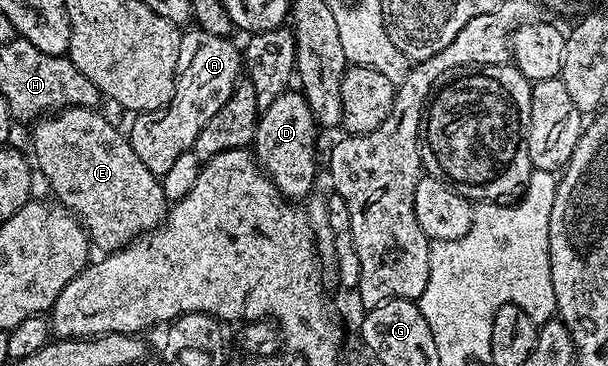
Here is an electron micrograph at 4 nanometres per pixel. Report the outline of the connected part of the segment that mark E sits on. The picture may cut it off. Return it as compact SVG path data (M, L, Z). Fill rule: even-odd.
M72 105L52 113L36 122L31 133L31 149L34 164L43 172L47 185L52 189L54 200L65 206L74 217L83 224L83 230L96 250L114 251L122 249L136 237L150 233L163 224L167 216L169 202L162 190L160 178L133 151L128 134L123 133L107 117L99 114L95 107Z

